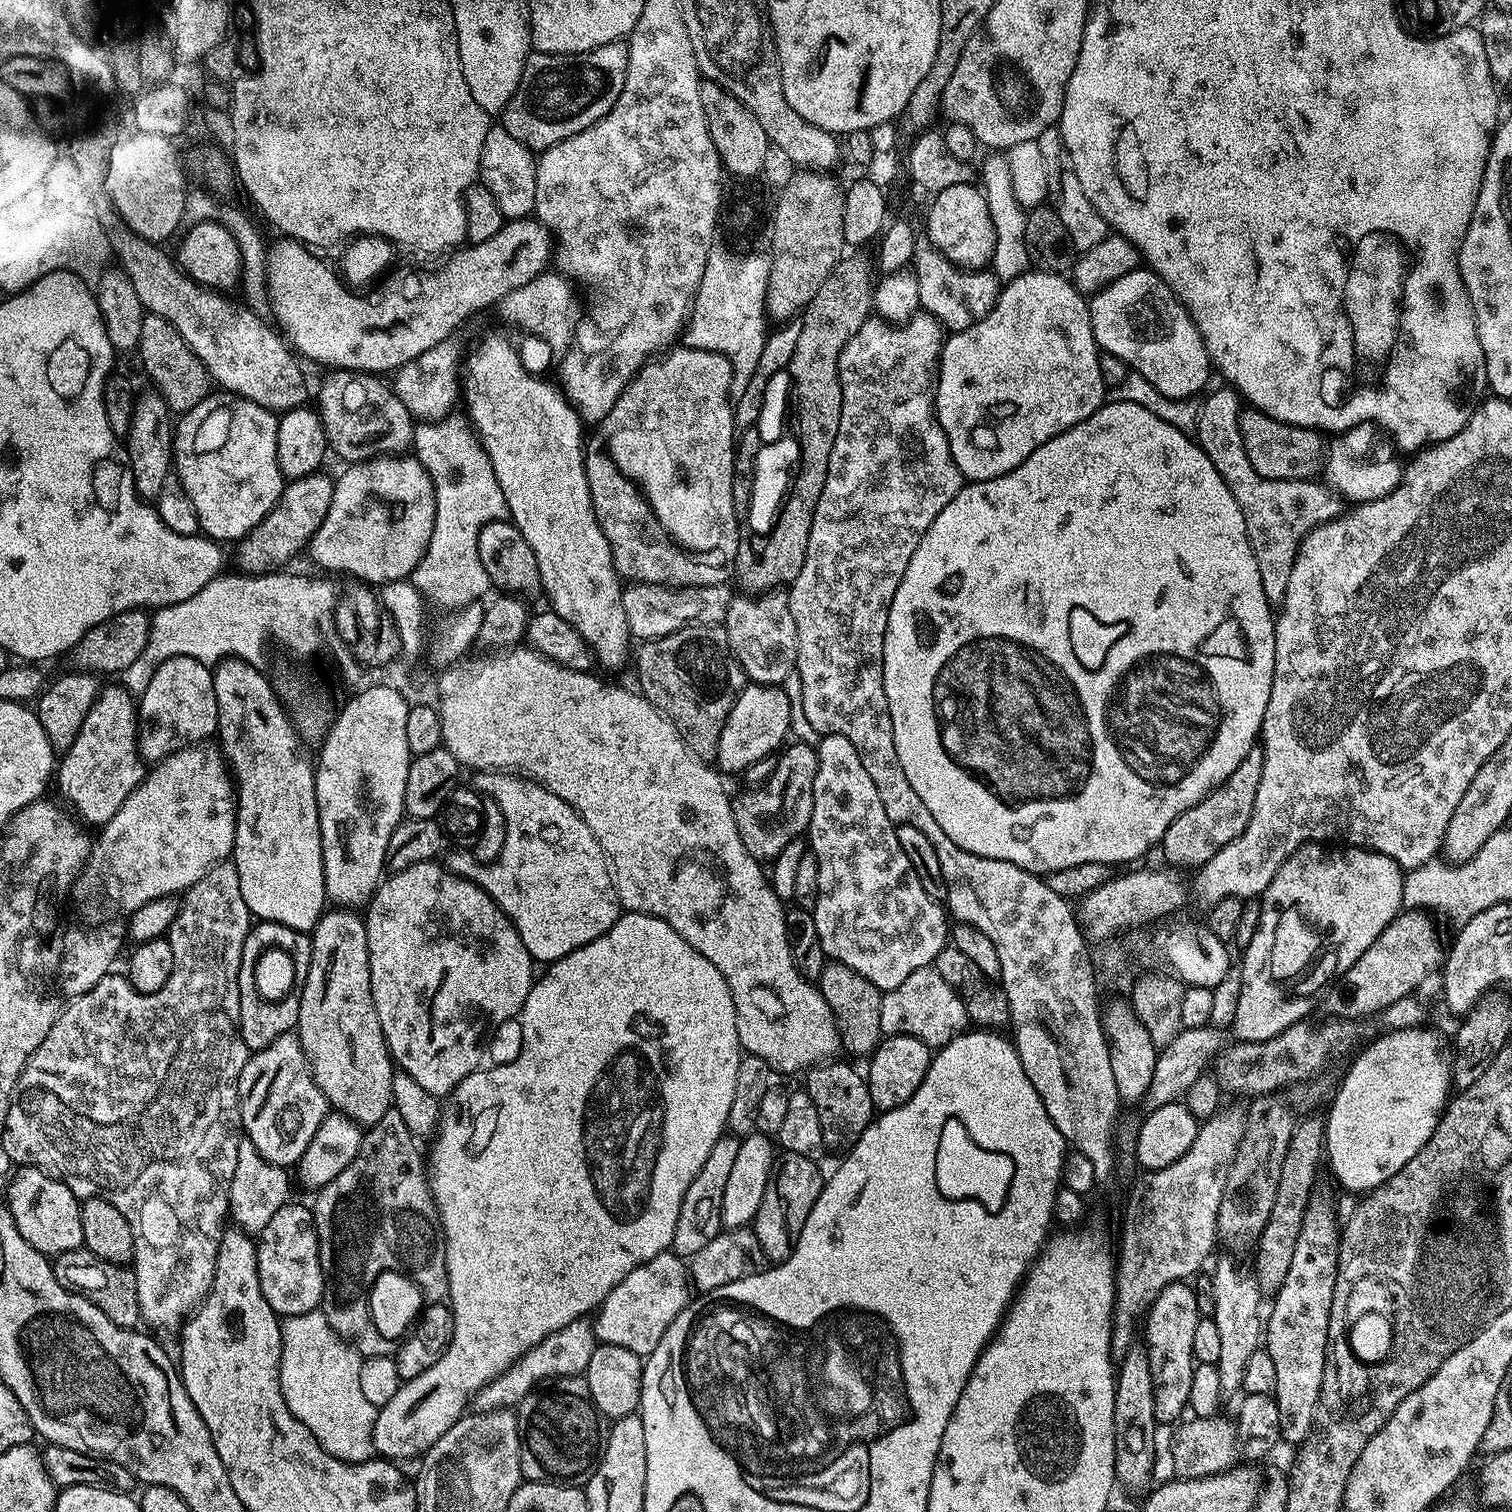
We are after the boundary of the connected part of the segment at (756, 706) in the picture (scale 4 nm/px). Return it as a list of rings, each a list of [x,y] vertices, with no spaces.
[[[749,683],[736,695],[734,706],[726,718],[726,726],[722,726],[715,767],[724,774],[742,774],[747,768],[754,766],[754,762],[773,755],[789,739],[791,730],[790,698],[786,698],[783,687],[775,684]]]

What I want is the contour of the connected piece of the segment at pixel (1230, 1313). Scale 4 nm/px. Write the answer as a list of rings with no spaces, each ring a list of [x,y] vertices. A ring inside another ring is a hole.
[[[1220,1264],[1212,1276],[1212,1300],[1216,1303],[1216,1309],[1210,1312],[1210,1316],[1216,1321],[1220,1335],[1220,1357],[1215,1366],[1223,1395],[1228,1397],[1243,1389],[1242,1374],[1246,1374],[1246,1362],[1250,1354],[1254,1354],[1261,1347],[1262,1299],[1251,1275],[1243,1276],[1230,1265]]]

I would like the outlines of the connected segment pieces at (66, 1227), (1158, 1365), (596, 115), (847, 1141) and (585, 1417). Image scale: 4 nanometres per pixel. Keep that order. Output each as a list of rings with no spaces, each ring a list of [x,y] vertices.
[[[20,1166],[15,1171],[8,1184],[6,1203],[12,1210],[18,1234],[22,1234],[22,1238],[26,1238],[26,1242],[30,1242],[34,1250],[49,1258],[55,1258],[64,1252],[73,1252],[81,1247],[84,1235],[80,1217],[81,1201],[77,1196],[61,1180],[47,1176],[40,1168]]]
[[[1188,1282],[1167,1284],[1148,1307],[1148,1315],[1142,1324],[1142,1343],[1147,1349],[1154,1386],[1154,1414],[1160,1426],[1179,1421],[1188,1408],[1190,1378],[1194,1367],[1194,1329],[1202,1318],[1200,1304],[1190,1285]]]
[[[624,42],[598,46],[594,50],[573,56],[555,56],[549,52],[533,51],[522,70],[522,78],[518,82],[514,98],[510,98],[510,102],[504,107],[502,127],[530,149],[553,148],[558,142],[598,122],[616,105],[622,94],[622,86],[626,86],[627,65],[628,46]]]
[[[821,1062],[807,1069],[806,1091],[810,1094],[810,1102],[814,1102],[814,1110],[818,1110],[818,1122],[822,1122],[825,1149],[847,1150],[858,1142],[860,1135],[872,1123],[874,1109],[867,1079],[861,1073],[859,1076],[850,1065],[836,1063]]]
[[[558,1376],[555,1380],[541,1383],[526,1394],[526,1398],[515,1409],[516,1425],[518,1426],[518,1438],[520,1439],[520,1474],[525,1481],[533,1484],[567,1484],[569,1486],[584,1486],[588,1480],[596,1473],[600,1465],[600,1459],[604,1453],[604,1442],[606,1439],[606,1428],[602,1423],[600,1411],[596,1409],[594,1398],[590,1394],[590,1386],[583,1376]]]

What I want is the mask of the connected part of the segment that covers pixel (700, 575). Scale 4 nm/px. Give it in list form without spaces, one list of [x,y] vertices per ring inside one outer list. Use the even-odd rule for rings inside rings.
[[[676,346],[667,354],[661,355],[659,358],[653,359],[651,362],[644,365],[643,368],[637,372],[635,379],[628,384],[627,390],[620,395],[618,402],[614,404],[610,410],[610,414],[606,414],[606,418],[601,420],[596,432],[586,444],[586,451],[584,453],[584,469],[586,470],[586,478],[590,486],[590,494],[592,495],[592,505],[594,506],[594,514],[600,523],[602,534],[606,538],[606,542],[612,551],[612,561],[616,567],[617,576],[623,578],[628,582],[635,582],[637,584],[660,584],[665,588],[693,588],[694,586],[710,586],[711,584],[723,584],[733,579],[736,568],[736,555],[740,552],[740,528],[738,525],[738,517],[734,514],[734,494],[732,493],[732,475],[736,473],[736,458],[738,455],[738,426],[732,417],[732,410],[734,407],[733,401],[728,398],[728,387],[732,381],[732,367],[730,362],[722,354],[717,352],[707,352],[706,350],[698,350],[697,348],[689,348],[687,346]],[[634,430],[638,432],[638,444],[636,450],[640,452],[640,462],[642,468],[634,468],[634,472],[638,470],[636,476],[644,476],[650,484],[650,490],[654,490],[654,482],[650,480],[668,480],[664,484],[670,486],[670,492],[662,492],[670,494],[670,500],[650,500],[650,494],[646,488],[640,488],[640,480],[622,480],[622,478],[634,478],[628,472],[619,470],[612,470],[610,466],[611,460],[606,460],[604,456],[612,450],[612,442],[618,434]]]

